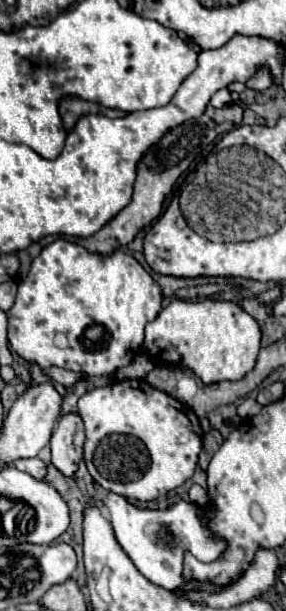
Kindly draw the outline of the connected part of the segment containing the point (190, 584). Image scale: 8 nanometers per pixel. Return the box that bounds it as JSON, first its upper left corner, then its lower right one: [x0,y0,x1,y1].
[105,493,225,593]

